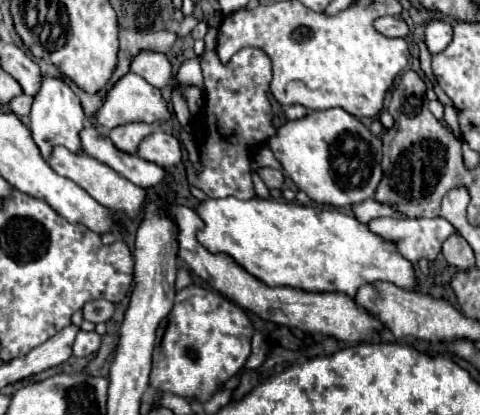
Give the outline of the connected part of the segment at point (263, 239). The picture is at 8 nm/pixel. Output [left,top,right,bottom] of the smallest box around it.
[196,196,418,298]

